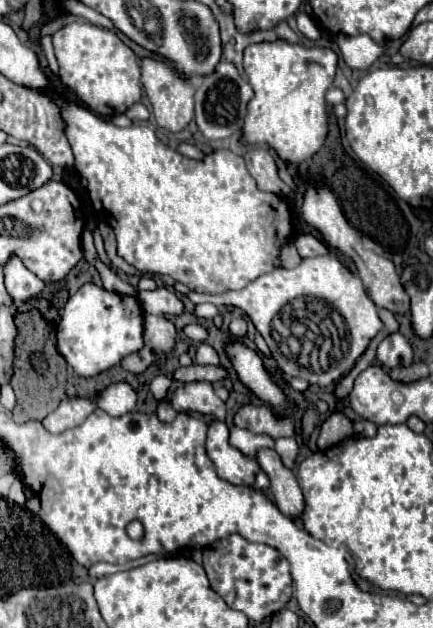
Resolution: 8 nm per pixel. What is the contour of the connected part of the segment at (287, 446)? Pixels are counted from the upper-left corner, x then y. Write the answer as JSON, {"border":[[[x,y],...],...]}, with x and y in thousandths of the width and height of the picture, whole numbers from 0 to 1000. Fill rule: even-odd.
{"border":[[[647,696],[635,701],[633,717],[647,723],[649,731],[661,744],[674,744],[688,725],[688,705],[679,696]]]}

